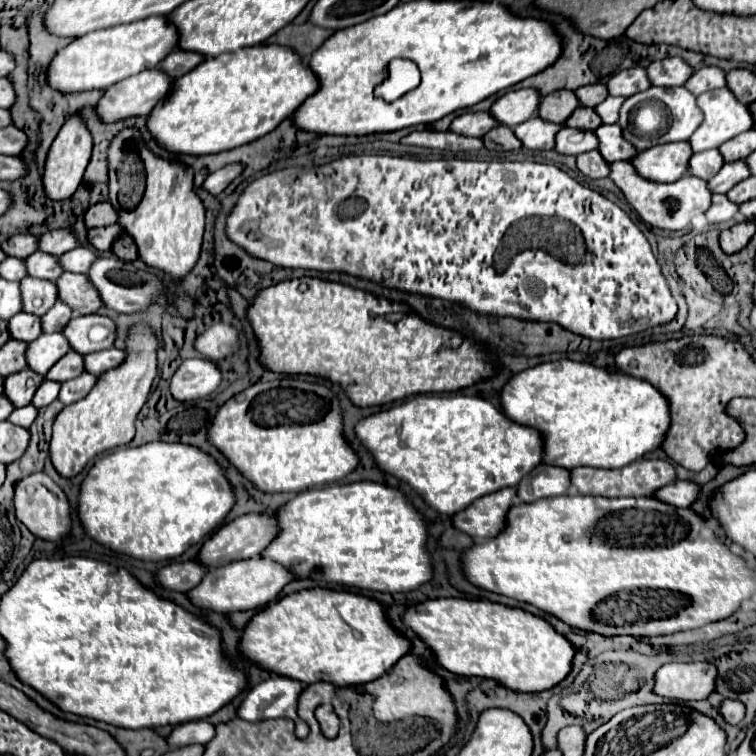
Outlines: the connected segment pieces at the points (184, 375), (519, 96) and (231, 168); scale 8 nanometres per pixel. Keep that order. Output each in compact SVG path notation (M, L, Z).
M187 359L171 379L169 391L177 401L211 395L223 383L223 371L213 359Z
M517 89L497 99L491 111L493 115L497 115L497 119L501 119L501 125L517 127L519 123L537 115L539 103L541 103L541 93L537 89Z
M231 163L219 171L215 171L213 175L209 175L209 179L205 179L203 187L211 193L211 195L219 195L235 177L239 177L245 171L245 167L241 163Z

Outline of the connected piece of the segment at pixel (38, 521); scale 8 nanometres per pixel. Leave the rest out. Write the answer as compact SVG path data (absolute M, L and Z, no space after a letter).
M33 473L27 479L23 479L21 483L17 483L15 509L17 509L17 519L39 539L61 541L73 529L69 499L67 499L65 491L47 473Z

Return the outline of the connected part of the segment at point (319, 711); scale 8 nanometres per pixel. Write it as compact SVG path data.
M319 705L319 707L315 709L315 717L317 717L317 721L319 721L321 733L323 733L327 739L337 737L339 717L333 713L333 707L331 707L331 705Z

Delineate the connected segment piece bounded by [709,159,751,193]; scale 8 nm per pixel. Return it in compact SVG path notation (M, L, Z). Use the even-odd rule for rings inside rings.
M737 159L733 163L725 163L725 167L709 181L709 187L713 187L715 193L725 193L747 177L751 177L749 165L745 163L745 159Z

